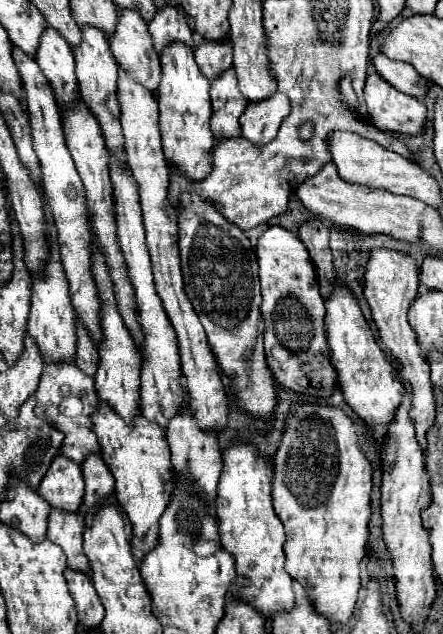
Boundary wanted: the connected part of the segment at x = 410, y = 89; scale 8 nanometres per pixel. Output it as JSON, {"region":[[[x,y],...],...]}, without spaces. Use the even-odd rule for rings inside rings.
{"region":[[[379,53],[375,57],[375,69],[385,81],[389,81],[395,89],[407,95],[421,97],[427,93],[427,79],[423,79],[409,63],[391,61],[383,53]]]}

